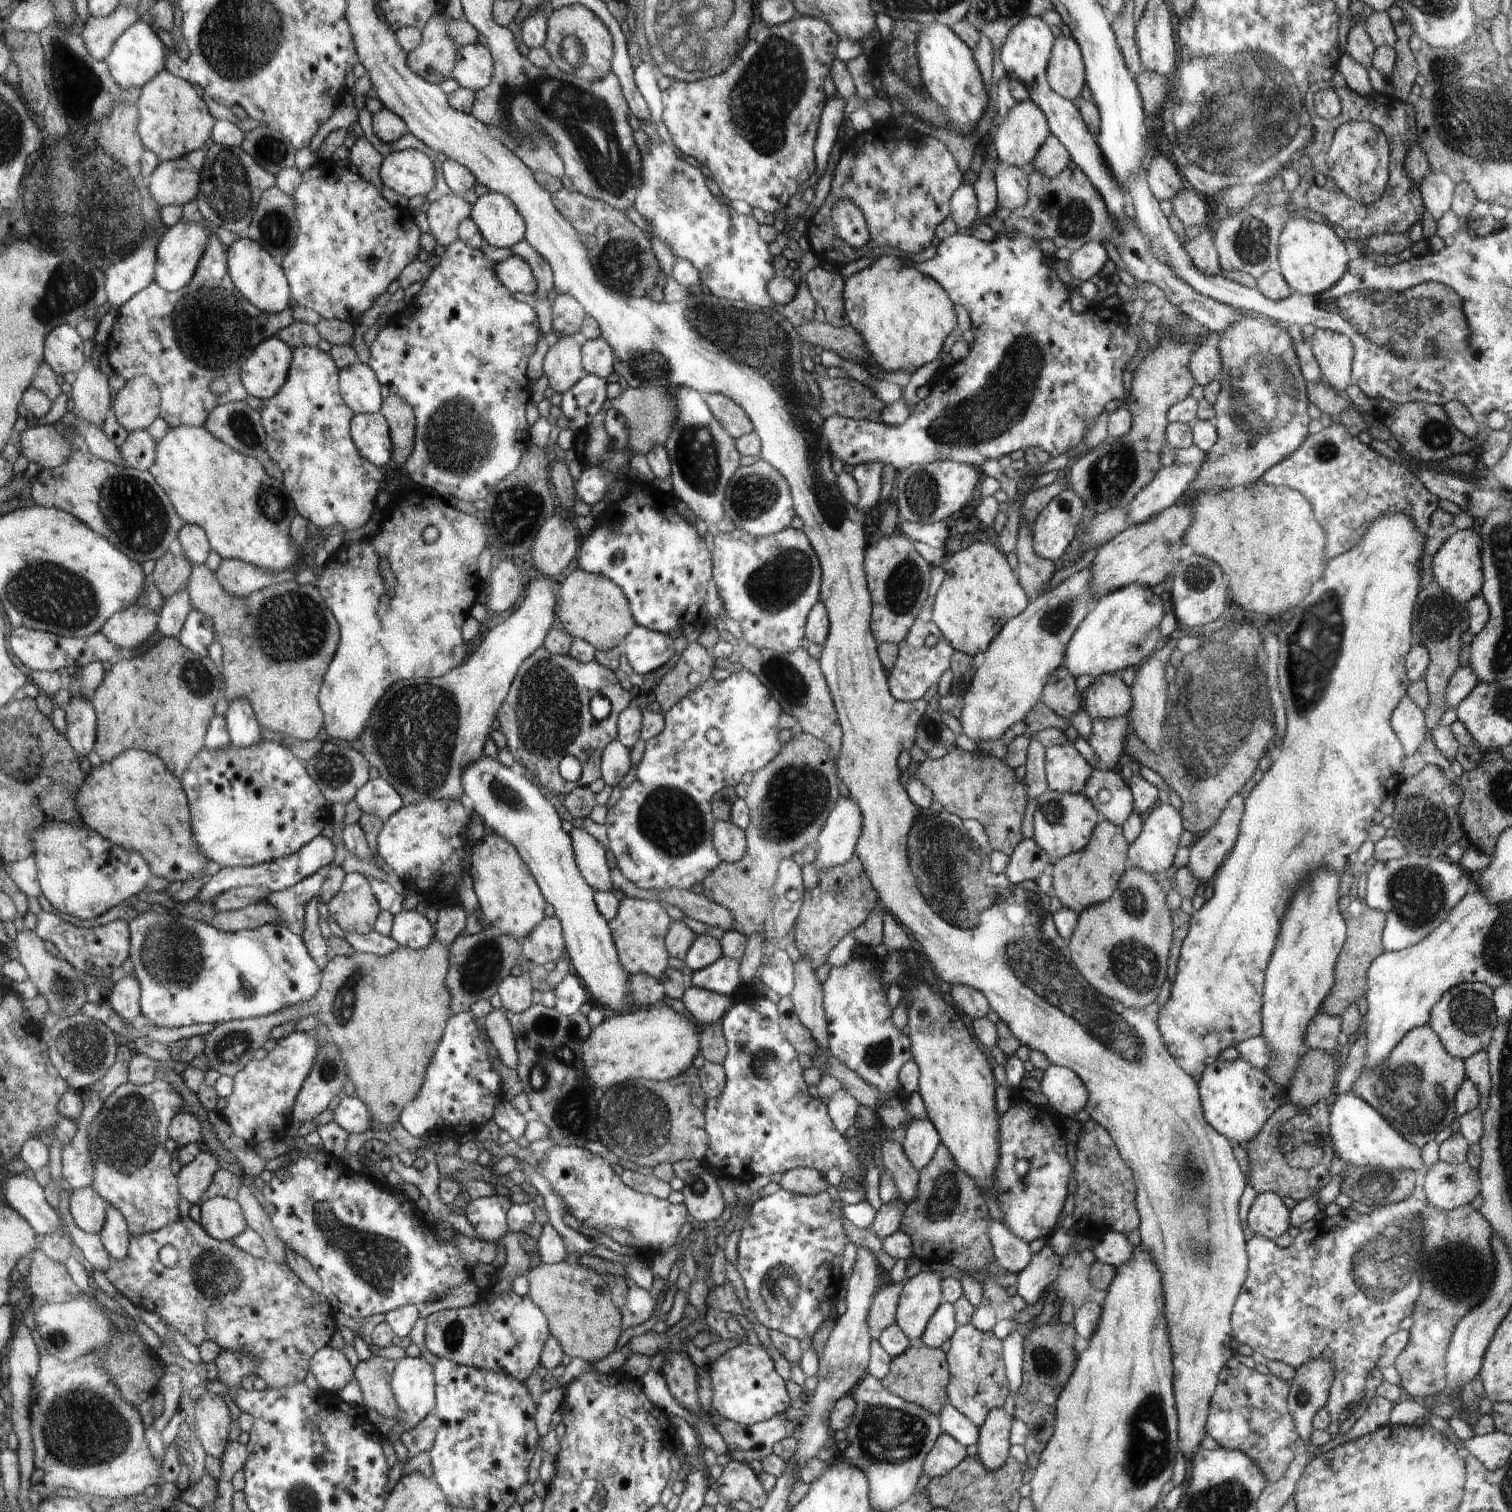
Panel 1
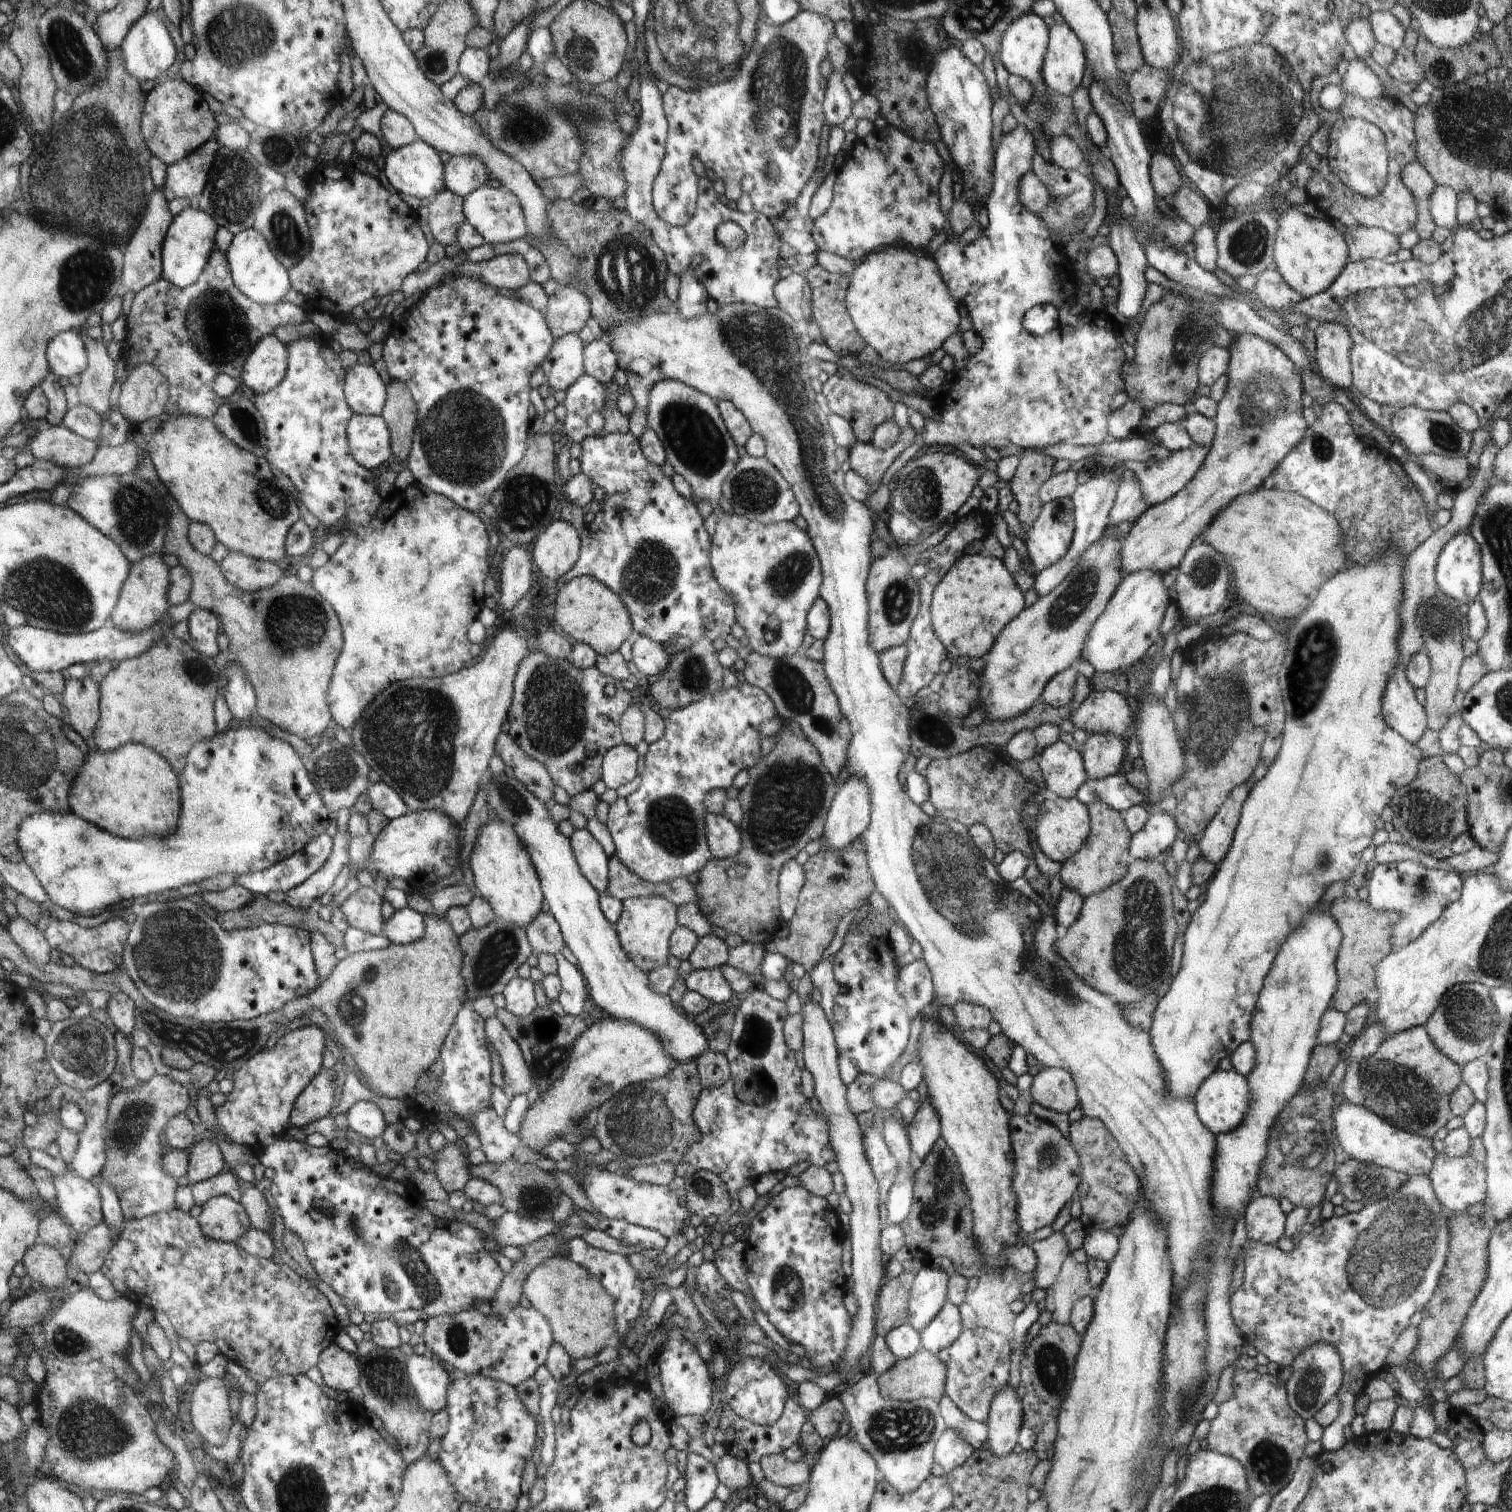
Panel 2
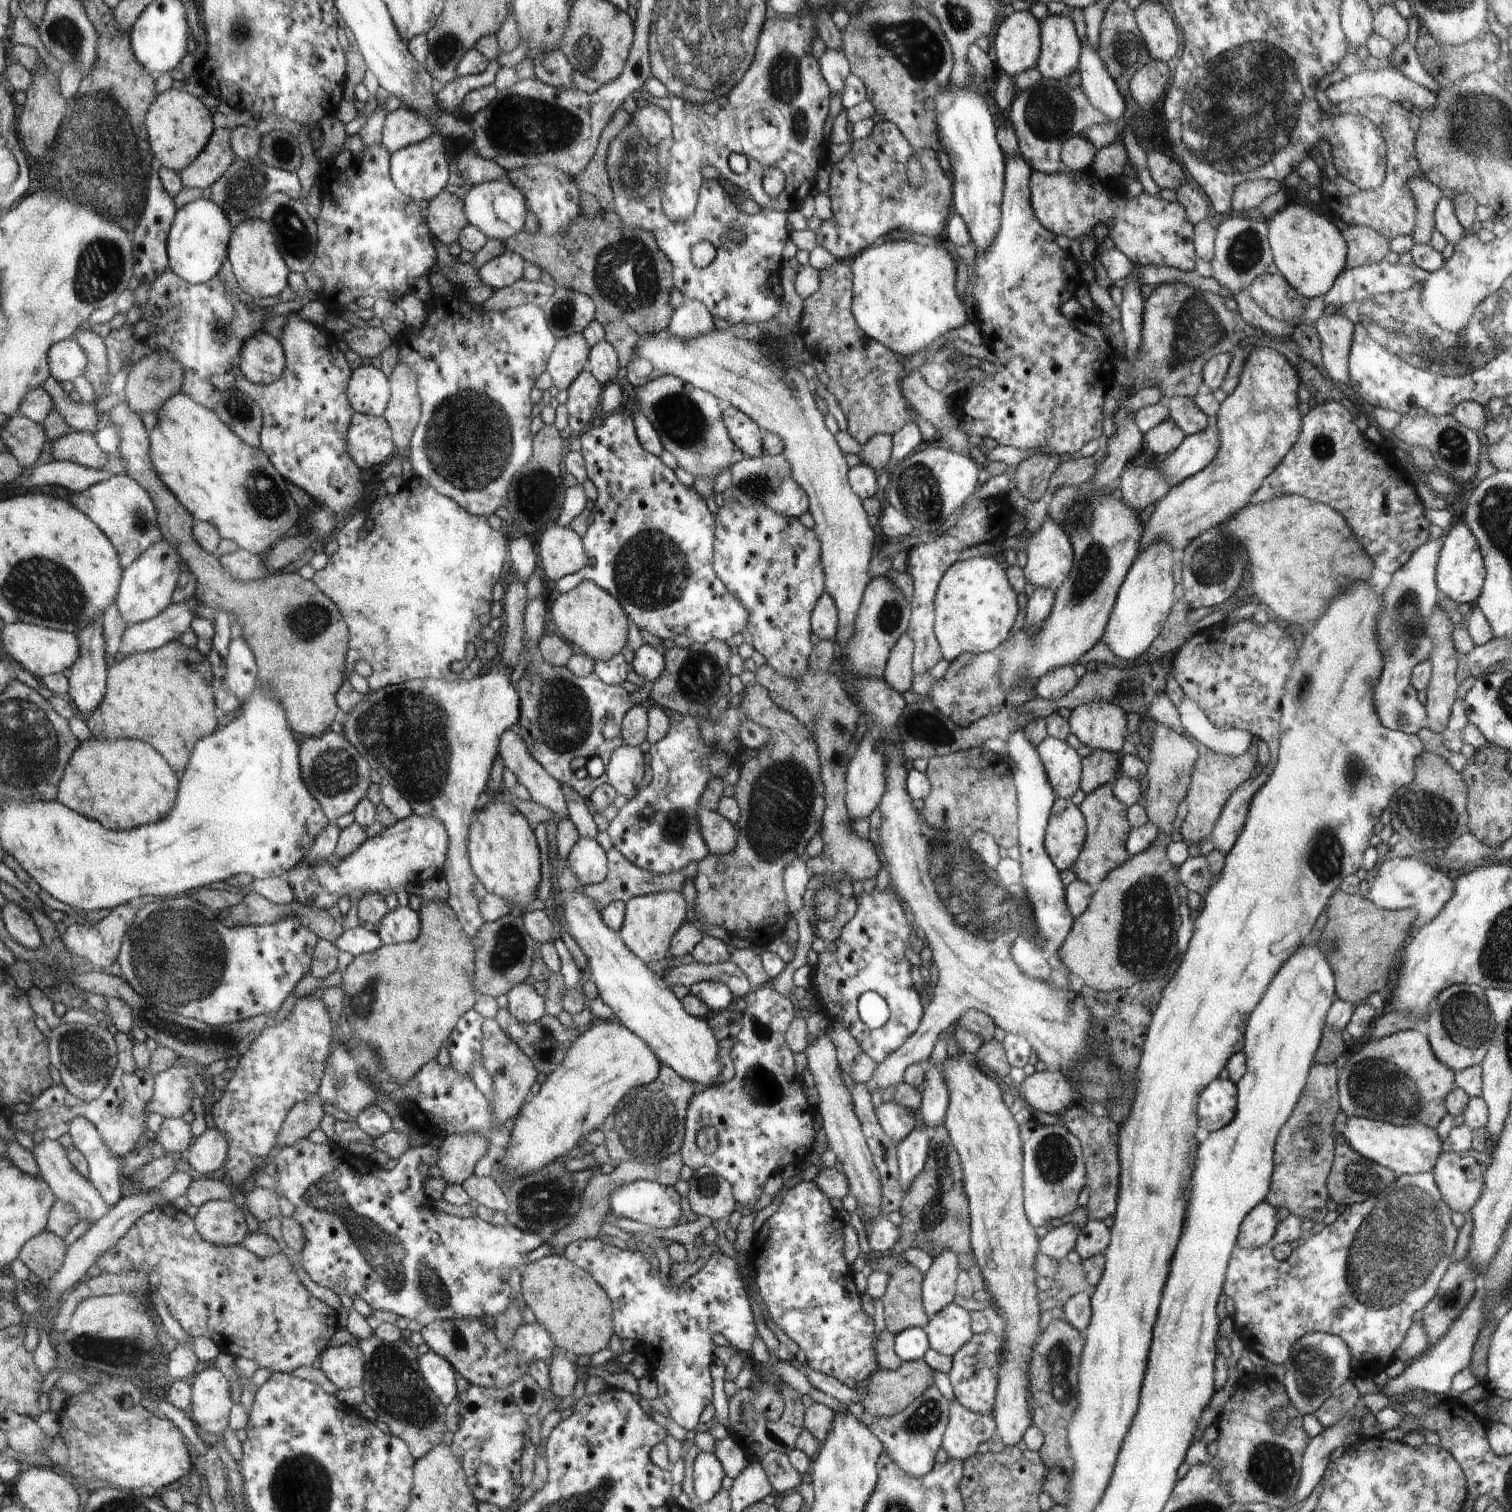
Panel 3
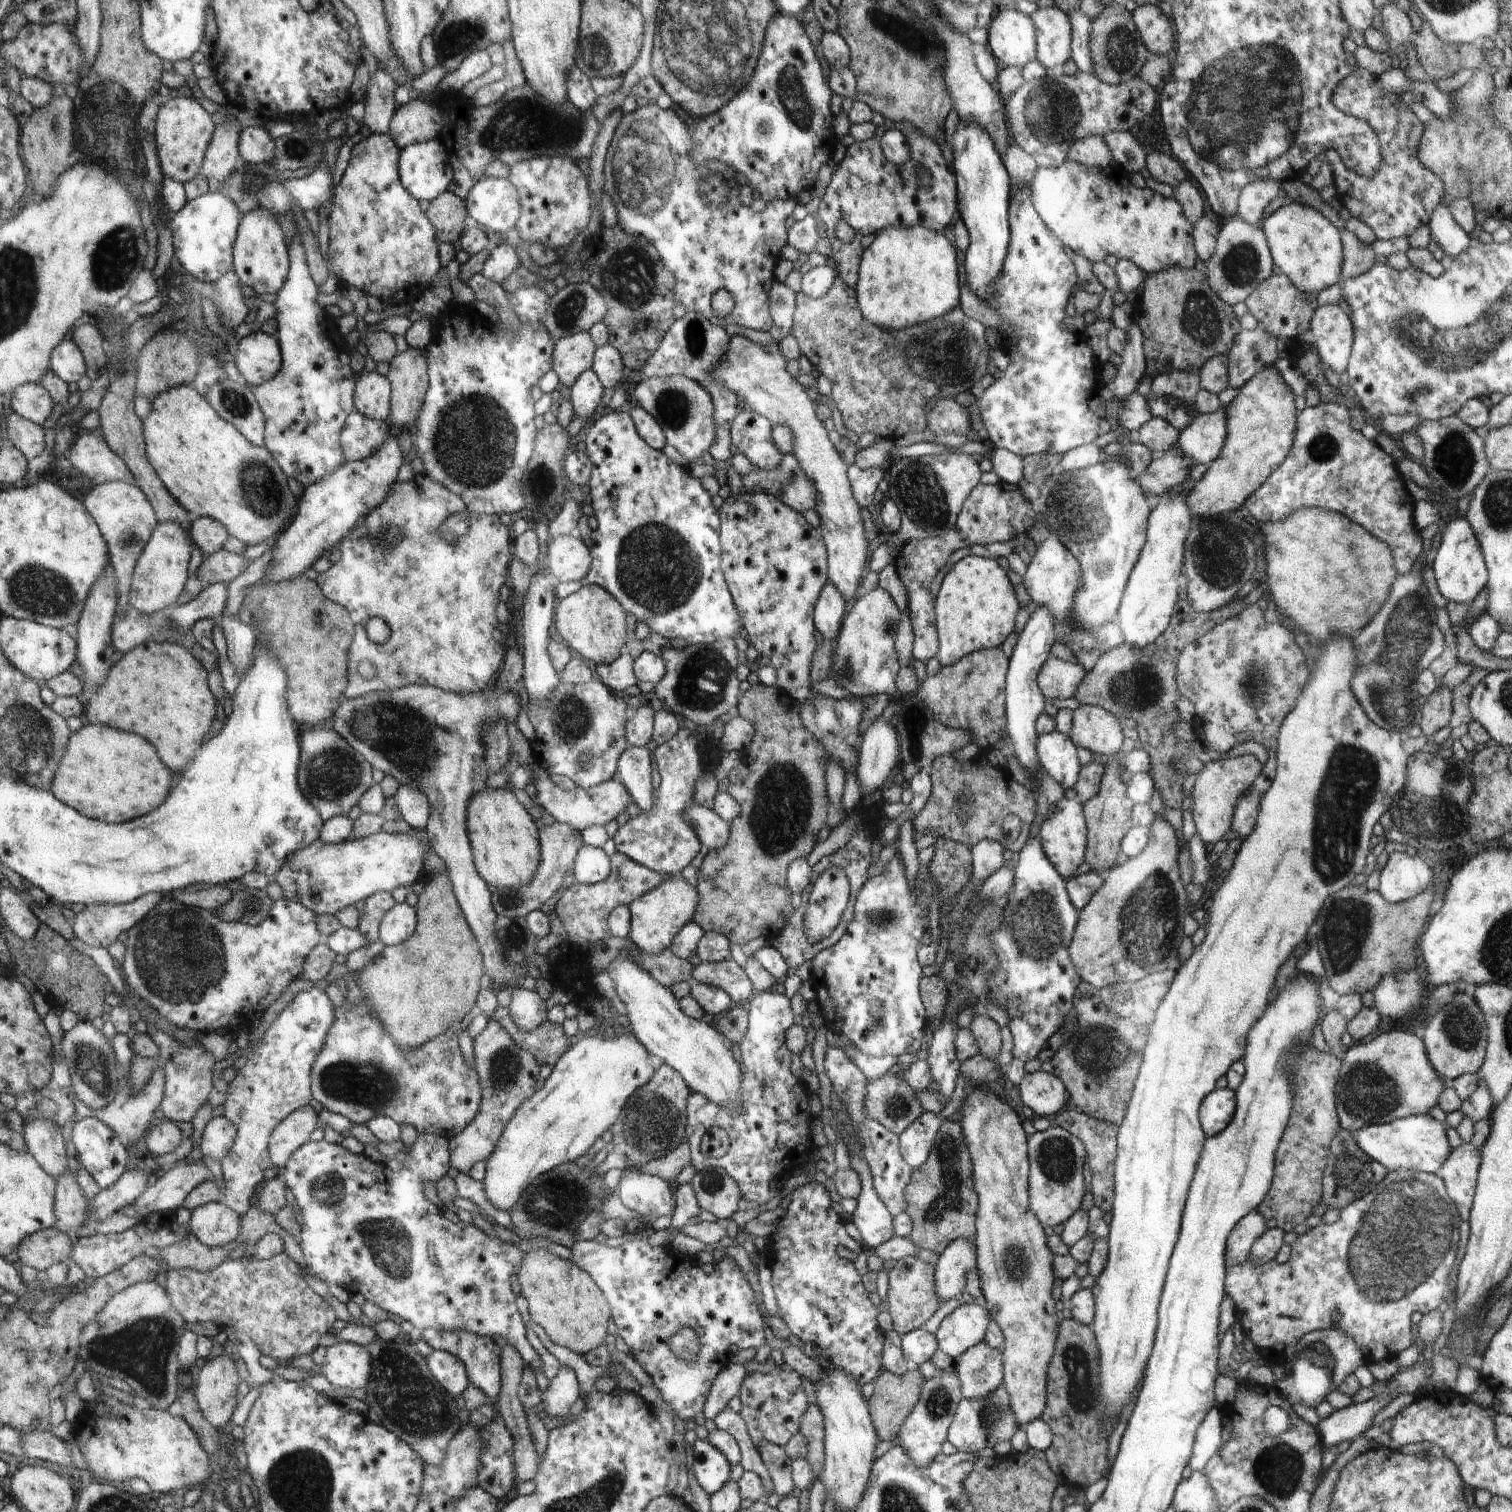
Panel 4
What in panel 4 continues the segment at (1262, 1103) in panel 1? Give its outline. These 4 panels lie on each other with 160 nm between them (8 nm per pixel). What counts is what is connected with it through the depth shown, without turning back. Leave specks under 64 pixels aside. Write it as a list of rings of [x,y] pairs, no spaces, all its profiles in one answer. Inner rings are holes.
[[[1228,1087],[1214,1089],[1202,1101],[1199,1108],[1199,1119],[1207,1137],[1222,1132],[1233,1119],[1237,1107],[1235,1091]]]

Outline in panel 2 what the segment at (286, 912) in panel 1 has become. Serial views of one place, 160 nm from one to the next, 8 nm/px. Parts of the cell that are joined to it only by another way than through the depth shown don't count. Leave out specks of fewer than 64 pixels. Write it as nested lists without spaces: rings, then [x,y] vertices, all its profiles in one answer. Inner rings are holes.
[[[344,830],[337,832],[333,837],[333,849],[328,860],[315,872],[312,873],[301,885],[286,892],[273,892],[267,894],[270,900],[284,901],[294,908],[308,908],[314,900],[318,900],[323,894],[332,891],[332,885],[336,876],[340,874],[343,866],[349,862],[348,845],[352,837]]]

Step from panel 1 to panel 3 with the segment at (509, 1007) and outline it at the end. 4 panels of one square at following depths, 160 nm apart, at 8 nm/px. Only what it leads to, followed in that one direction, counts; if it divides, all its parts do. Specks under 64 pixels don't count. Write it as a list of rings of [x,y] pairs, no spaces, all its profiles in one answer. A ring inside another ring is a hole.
[[[525,983],[512,987],[508,992],[507,1010],[523,1023],[533,1023],[545,1015],[545,997],[532,985]]]

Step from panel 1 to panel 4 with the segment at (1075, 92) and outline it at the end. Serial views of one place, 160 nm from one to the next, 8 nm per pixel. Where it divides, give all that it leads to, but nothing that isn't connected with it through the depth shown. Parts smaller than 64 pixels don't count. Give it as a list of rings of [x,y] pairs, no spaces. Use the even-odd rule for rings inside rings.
[[[1056,5],[1038,7],[1030,17],[1036,26],[1037,59],[1048,69],[1062,66],[1070,56],[1070,22]]]

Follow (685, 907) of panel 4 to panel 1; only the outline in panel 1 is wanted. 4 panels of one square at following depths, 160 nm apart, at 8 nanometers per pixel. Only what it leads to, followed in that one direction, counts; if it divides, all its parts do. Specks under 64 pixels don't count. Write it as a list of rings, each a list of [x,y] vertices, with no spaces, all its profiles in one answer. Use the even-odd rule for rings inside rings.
[[[624,897],[614,920],[609,920],[619,961],[628,974],[642,973],[660,980],[668,966],[668,952],[664,948],[664,936],[670,926],[670,915],[662,903]]]

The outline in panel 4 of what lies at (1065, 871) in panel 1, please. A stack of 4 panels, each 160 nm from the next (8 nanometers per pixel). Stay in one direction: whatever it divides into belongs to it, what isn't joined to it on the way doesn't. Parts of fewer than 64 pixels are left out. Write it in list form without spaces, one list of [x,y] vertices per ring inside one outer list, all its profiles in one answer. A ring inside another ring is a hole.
[[[1106,765],[1099,793],[1084,804],[1086,824],[1089,825],[1089,846],[1086,847],[1086,862],[1091,870],[1104,874],[1121,861],[1121,843],[1132,827],[1133,801],[1126,792],[1126,784],[1119,775],[1121,765]]]

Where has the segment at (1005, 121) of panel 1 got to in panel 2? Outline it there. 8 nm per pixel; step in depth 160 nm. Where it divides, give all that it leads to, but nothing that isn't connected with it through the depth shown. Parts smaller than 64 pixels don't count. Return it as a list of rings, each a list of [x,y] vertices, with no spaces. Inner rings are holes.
[[[1018,125],[1016,129],[1009,133],[1003,133],[999,138],[997,148],[997,158],[993,168],[993,192],[986,200],[985,206],[989,214],[989,225],[983,231],[983,236],[976,239],[974,242],[969,244],[962,244],[958,237],[954,240],[956,242],[945,242],[938,250],[934,253],[935,261],[937,262],[943,279],[946,280],[947,287],[950,288],[954,296],[958,297],[958,300],[963,300],[964,305],[970,314],[970,318],[973,322],[973,330],[982,338],[982,348],[974,356],[969,358],[967,368],[962,372],[962,378],[958,378],[954,384],[954,388],[949,392],[944,392],[935,402],[936,409],[940,410],[940,416],[936,420],[927,420],[925,422],[923,446],[925,444],[950,444],[957,447],[960,441],[970,443],[972,446],[980,447],[987,444],[992,448],[1000,448],[1007,444],[1014,444],[1018,448],[1024,448],[1026,452],[1031,450],[1040,450],[1042,447],[1048,445],[1055,445],[1058,443],[1066,443],[1069,445],[1099,445],[1100,442],[1104,442],[1104,438],[1108,437],[1106,434],[1106,422],[1109,422],[1108,416],[1110,414],[1110,400],[1112,396],[1116,395],[1120,391],[1124,391],[1124,381],[1120,378],[1120,368],[1124,364],[1124,352],[1122,351],[1118,340],[1114,338],[1116,334],[1115,328],[1117,326],[1114,318],[1104,314],[1100,315],[1099,323],[1106,323],[1106,336],[1102,336],[1102,340],[1098,338],[1098,330],[1092,330],[1092,320],[1086,320],[1083,316],[1083,311],[1079,314],[1070,314],[1070,298],[1075,296],[1078,298],[1078,286],[1079,279],[1076,277],[1072,264],[1066,262],[1064,254],[1060,254],[1058,250],[1054,252],[1054,244],[1050,240],[1050,232],[1048,232],[1047,224],[1037,214],[1033,213],[1029,208],[1023,204],[1021,197],[1019,196],[1019,187],[1022,184],[1022,179],[1028,174],[1033,168],[1033,156],[1034,156],[1034,140],[1032,136],[1028,134],[1026,128],[1022,128],[1022,125]],[[1038,304],[1052,304],[1056,310],[1058,310],[1059,327],[1053,332],[1047,332],[1045,335],[1034,336],[1034,334],[1028,334],[1022,326],[1022,320],[1024,320],[1024,314],[1038,306]]]

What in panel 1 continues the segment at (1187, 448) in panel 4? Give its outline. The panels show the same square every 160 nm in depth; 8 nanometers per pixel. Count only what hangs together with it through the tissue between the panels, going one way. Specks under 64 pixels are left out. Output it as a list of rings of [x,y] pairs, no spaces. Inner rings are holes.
[[[1189,464],[1160,467],[1154,478],[1129,502],[1131,524],[1138,524],[1172,506],[1196,478],[1197,469]]]

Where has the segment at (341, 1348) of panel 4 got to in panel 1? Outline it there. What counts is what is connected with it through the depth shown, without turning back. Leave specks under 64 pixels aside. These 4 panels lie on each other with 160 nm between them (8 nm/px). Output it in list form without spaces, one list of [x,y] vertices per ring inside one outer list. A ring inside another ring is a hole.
[[[332,1347],[321,1348],[310,1360],[311,1372],[318,1384],[326,1391],[338,1393],[352,1379],[356,1378],[354,1368],[341,1350]]]

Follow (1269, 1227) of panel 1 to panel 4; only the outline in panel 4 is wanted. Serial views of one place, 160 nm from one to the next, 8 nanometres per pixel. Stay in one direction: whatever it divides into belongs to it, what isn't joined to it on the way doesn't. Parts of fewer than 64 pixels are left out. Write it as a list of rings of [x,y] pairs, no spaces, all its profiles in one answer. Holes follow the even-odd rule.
[[[1256,1209],[1238,1221],[1227,1238],[1225,1254],[1227,1268],[1246,1260],[1254,1241],[1267,1229],[1266,1221]]]

